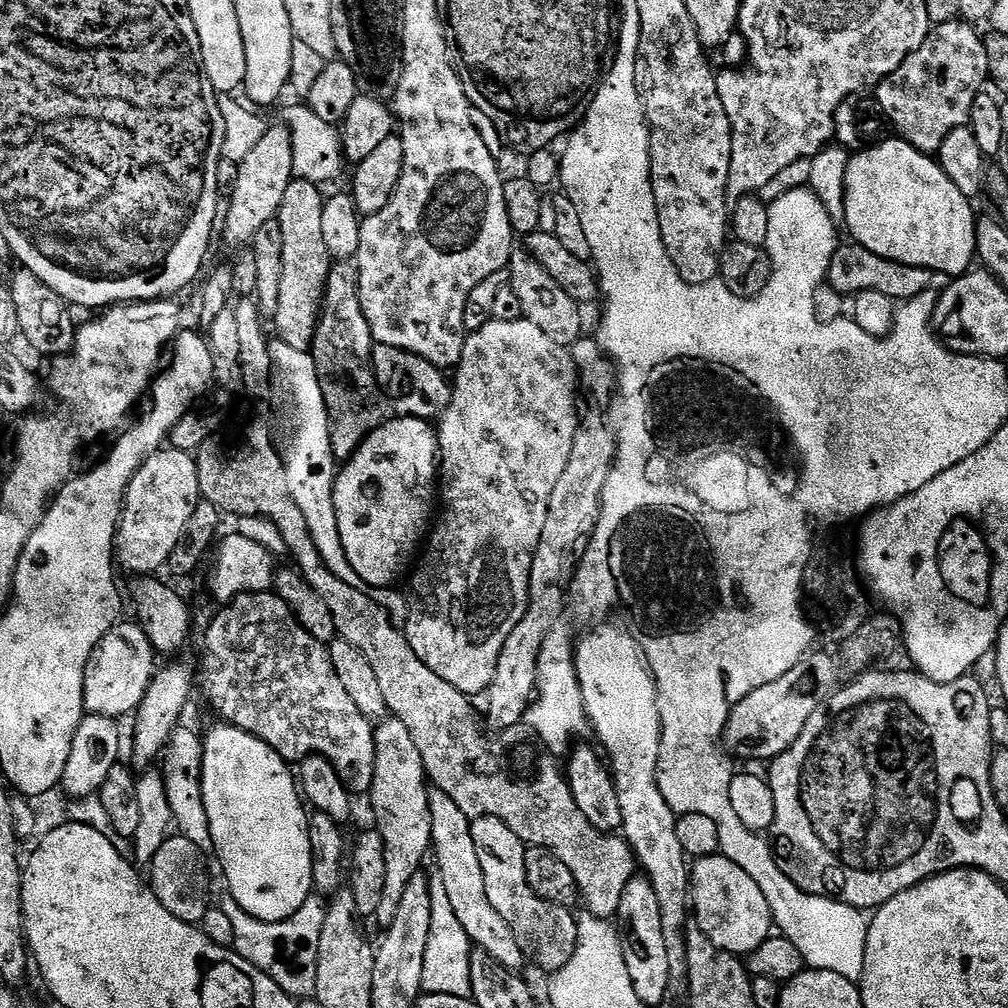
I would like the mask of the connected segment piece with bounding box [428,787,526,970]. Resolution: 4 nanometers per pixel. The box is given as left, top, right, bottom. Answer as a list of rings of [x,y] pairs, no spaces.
[[[433,787],[428,794],[430,802],[430,822],[432,823],[431,855],[436,856],[435,871],[442,878],[442,886],[446,886],[446,894],[450,897],[450,907],[458,922],[462,922],[462,930],[466,930],[468,939],[479,951],[490,954],[502,966],[513,970],[523,969],[526,961],[518,942],[514,942],[514,934],[510,934],[510,926],[502,922],[498,910],[490,906],[490,897],[486,895],[486,877],[482,874],[482,865],[478,863],[478,850],[474,847],[472,821],[462,814],[448,794]]]

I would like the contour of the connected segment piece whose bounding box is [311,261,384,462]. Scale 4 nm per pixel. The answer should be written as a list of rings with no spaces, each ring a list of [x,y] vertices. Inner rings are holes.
[[[337,261],[330,268],[327,278],[324,302],[315,332],[311,354],[315,358],[324,386],[324,398],[332,416],[331,436],[332,452],[339,461],[351,459],[357,448],[364,443],[369,432],[380,428],[384,423],[382,406],[378,402],[366,402],[360,393],[352,396],[354,388],[360,384],[375,385],[376,378],[371,367],[374,341],[369,323],[362,313],[360,283],[353,263]],[[366,406],[366,410],[364,410]]]

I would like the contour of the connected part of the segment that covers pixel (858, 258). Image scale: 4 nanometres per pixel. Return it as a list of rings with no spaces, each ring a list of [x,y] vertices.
[[[855,242],[841,243],[836,249],[834,258],[830,262],[827,283],[834,290],[838,290],[846,298],[855,297],[862,292],[875,292],[877,297],[888,300],[907,302],[918,298],[918,294],[929,291],[933,287],[933,273],[926,268],[906,266],[902,262],[894,262],[866,250]]]

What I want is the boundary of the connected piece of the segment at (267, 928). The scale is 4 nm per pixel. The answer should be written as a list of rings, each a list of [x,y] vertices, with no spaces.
[[[226,892],[221,896],[218,907],[233,925],[233,951],[277,982],[279,988],[289,996],[298,1000],[313,997],[317,988],[318,943],[325,921],[325,901],[313,894],[290,918],[278,923],[264,923],[246,914],[232,895]]]

